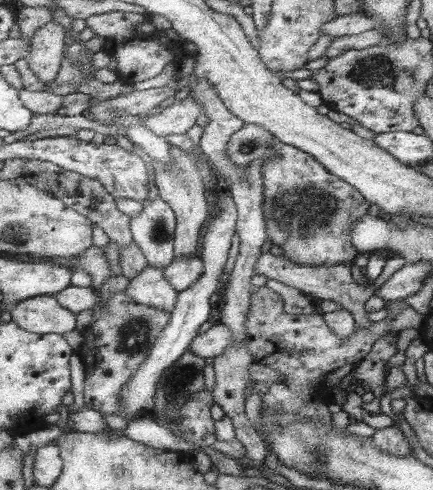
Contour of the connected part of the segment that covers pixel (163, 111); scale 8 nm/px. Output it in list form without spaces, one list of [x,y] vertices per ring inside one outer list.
[[[189,95],[181,101],[172,100],[158,111],[150,113],[145,119],[145,125],[163,138],[171,134],[187,134],[187,130],[197,125],[195,120],[204,112],[200,100]]]

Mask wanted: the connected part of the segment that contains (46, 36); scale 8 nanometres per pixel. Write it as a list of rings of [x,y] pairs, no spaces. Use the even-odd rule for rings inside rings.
[[[52,21],[37,30],[32,38],[31,53],[27,57],[28,65],[45,85],[51,84],[57,78],[57,73],[63,66],[65,36],[65,28]]]

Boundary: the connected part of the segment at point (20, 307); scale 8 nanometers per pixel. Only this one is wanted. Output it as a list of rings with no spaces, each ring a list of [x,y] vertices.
[[[53,295],[18,302],[11,316],[20,327],[35,334],[67,334],[78,328],[76,312],[63,306]]]

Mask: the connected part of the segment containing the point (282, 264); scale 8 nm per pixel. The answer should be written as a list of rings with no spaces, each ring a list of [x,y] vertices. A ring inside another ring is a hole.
[[[269,252],[262,254],[257,262],[256,274],[263,274],[267,279],[279,280],[289,286],[301,289],[305,294],[311,296],[316,301],[319,300],[334,300],[341,303],[342,308],[346,308],[353,313],[356,323],[360,328],[368,328],[374,324],[369,320],[369,312],[365,310],[365,304],[367,300],[371,298],[371,295],[378,292],[379,287],[386,282],[389,277],[398,271],[401,267],[406,265],[406,260],[399,255],[390,254],[387,262],[385,262],[385,268],[381,272],[381,276],[377,280],[372,282],[366,282],[366,284],[358,284],[355,282],[355,278],[351,276],[351,264],[339,264],[337,266],[303,266],[283,256],[275,256]]]

